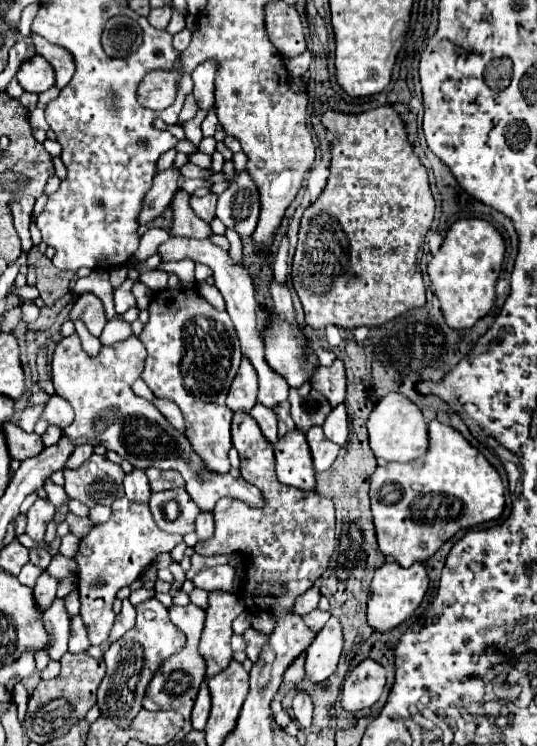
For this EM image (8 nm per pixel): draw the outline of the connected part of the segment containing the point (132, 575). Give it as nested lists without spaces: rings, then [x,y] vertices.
[[[127,497],[113,503],[113,515],[107,523],[95,525],[87,537],[81,539],[77,561],[79,577],[79,597],[81,597],[81,617],[89,633],[91,645],[105,645],[109,641],[115,613],[113,601],[121,587],[131,585],[145,567],[153,563],[159,553],[169,553],[183,539],[179,535],[169,535],[157,529],[149,505],[135,505]]]

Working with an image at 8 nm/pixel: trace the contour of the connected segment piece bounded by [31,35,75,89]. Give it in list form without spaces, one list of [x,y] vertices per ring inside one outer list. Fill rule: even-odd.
[[[31,35],[33,37],[33,43],[35,43],[35,49],[39,55],[43,55],[55,69],[55,85],[59,89],[63,89],[69,79],[73,77],[73,71],[75,71],[75,63],[73,63],[73,57],[67,49],[59,47],[59,45],[53,45],[49,43],[47,39],[39,37],[39,35]]]

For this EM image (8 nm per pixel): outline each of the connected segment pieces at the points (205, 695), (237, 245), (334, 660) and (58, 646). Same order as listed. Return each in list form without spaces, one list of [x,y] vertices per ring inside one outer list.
[[[203,681],[201,689],[197,693],[197,699],[195,699],[193,715],[191,715],[193,729],[205,729],[205,723],[207,723],[207,717],[209,717],[209,709],[211,709],[211,693],[209,693],[207,683]]]
[[[227,229],[227,231],[225,231],[225,237],[227,237],[227,239],[229,239],[229,243],[231,243],[229,257],[233,259],[233,263],[237,263],[237,265],[243,265],[243,245],[241,245],[241,239],[239,239],[239,235],[237,235],[235,231]]]
[[[331,617],[327,625],[317,633],[315,641],[309,645],[305,669],[307,677],[315,683],[325,681],[337,669],[343,651],[343,629],[337,617]]]
[[[55,599],[51,607],[43,613],[43,625],[51,635],[49,657],[59,661],[67,653],[67,637],[69,637],[69,615],[65,609],[65,599]]]

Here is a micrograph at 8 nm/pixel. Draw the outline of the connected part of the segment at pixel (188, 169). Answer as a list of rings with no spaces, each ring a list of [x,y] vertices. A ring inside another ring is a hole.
[[[185,163],[181,167],[181,175],[185,179],[211,179],[213,177],[213,171],[211,169],[203,169],[203,167],[197,167],[193,163]]]

